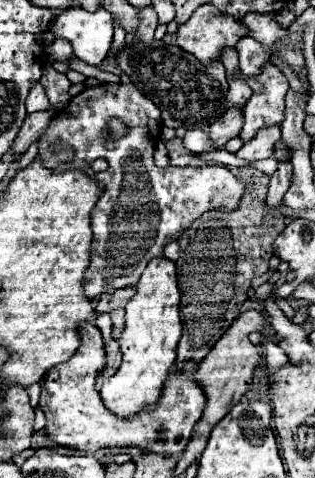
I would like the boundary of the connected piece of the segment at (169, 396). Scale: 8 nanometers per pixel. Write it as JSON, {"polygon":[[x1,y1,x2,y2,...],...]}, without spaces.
{"polygon":[[83,323,81,345,73,357,53,369,43,377,43,393,39,407,47,417,45,431,57,445,75,447,87,453,95,453,105,447,139,447,143,451,153,451,161,455,183,455,185,445,191,439,193,425,199,421,207,399,203,387,195,381,197,363,183,361,179,369,171,371,157,405,147,405,141,413,133,417,119,417,111,413,103,403,101,395,95,391,95,377,105,367,105,349,99,329,93,323]]}

